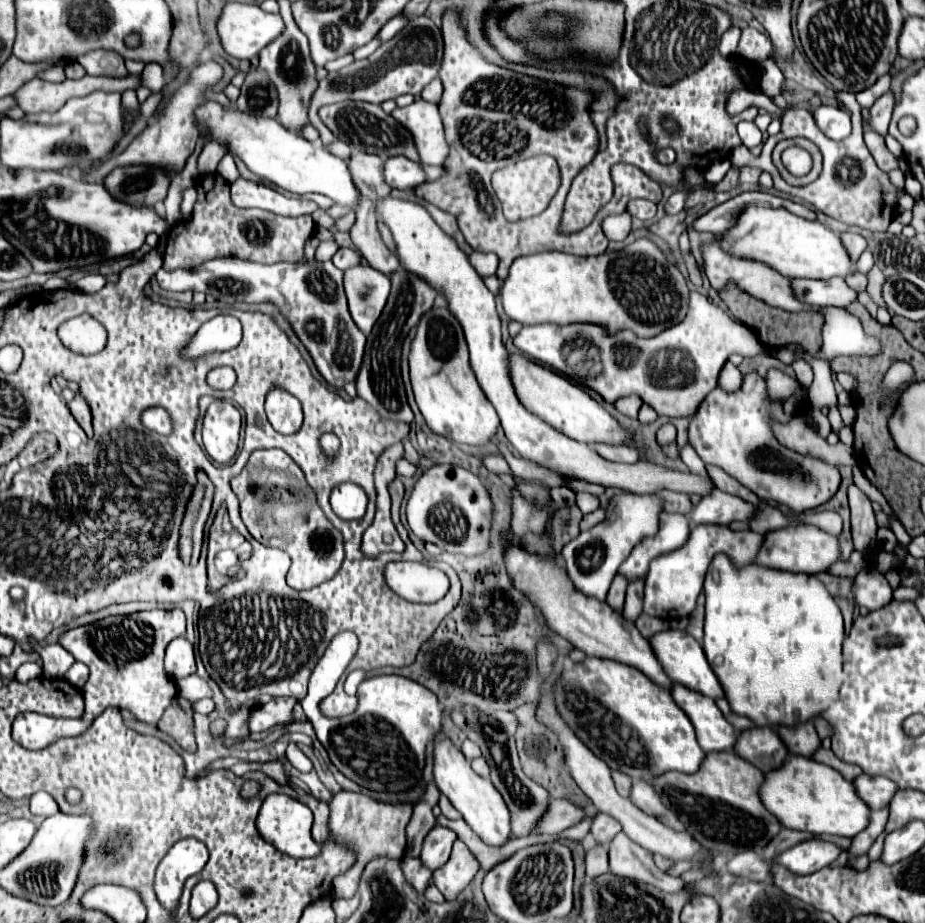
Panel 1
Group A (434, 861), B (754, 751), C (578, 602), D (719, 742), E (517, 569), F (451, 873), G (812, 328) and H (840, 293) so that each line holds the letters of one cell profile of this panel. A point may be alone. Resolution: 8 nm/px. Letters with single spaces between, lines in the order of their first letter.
A
B
C E
D
F
G
H

